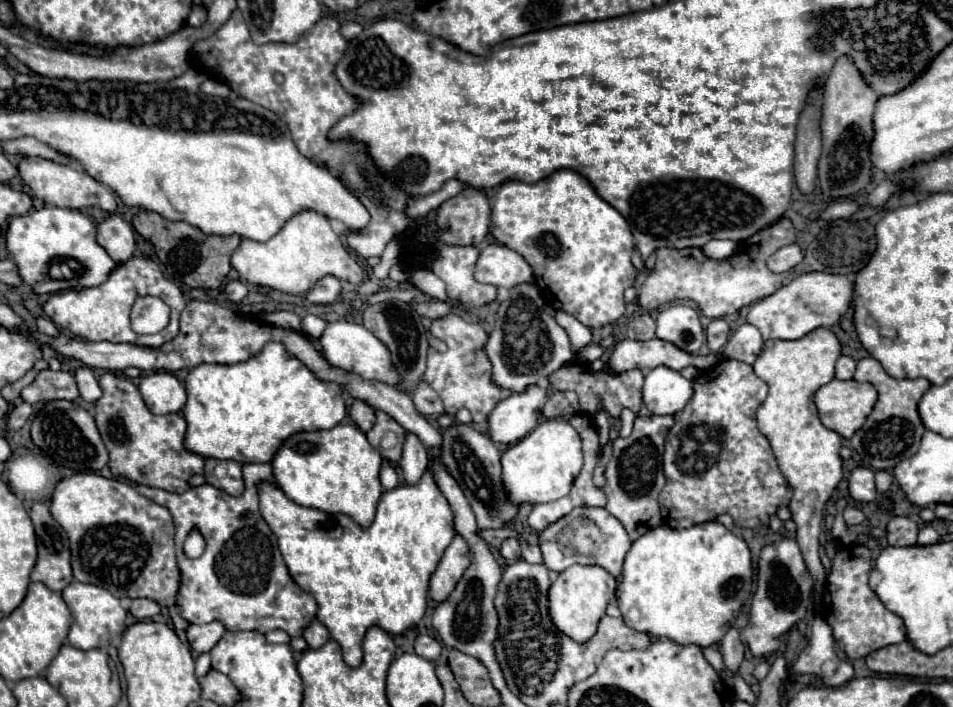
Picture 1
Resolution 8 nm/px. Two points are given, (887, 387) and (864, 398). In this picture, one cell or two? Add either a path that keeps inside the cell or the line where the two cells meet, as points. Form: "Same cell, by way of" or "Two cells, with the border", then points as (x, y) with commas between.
Two cells, with the border (847, 442), (862, 428), (866, 419), (874, 410), (874, 405), (878, 402), (878, 390), (874, 385), (868, 382), (856, 381), (854, 378)

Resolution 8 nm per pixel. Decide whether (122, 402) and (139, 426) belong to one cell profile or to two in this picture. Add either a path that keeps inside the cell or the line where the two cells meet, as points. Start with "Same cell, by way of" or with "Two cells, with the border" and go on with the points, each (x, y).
Same cell, by way of (133, 416)

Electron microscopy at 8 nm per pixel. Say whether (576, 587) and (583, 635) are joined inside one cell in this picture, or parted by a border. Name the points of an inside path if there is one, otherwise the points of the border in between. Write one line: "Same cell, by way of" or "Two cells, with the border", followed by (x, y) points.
Same cell, by way of (579, 610)

